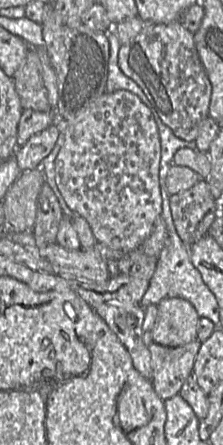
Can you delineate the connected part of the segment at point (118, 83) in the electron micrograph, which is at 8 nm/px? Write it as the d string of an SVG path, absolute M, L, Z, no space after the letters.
M111 24L107 29L107 36L109 42L109 63L108 63L108 77L105 92L112 93L118 90L129 91L138 96L141 101L146 104L152 112L155 111L153 101L150 101L141 88L135 81L127 77L120 69L118 65L118 53L120 46L122 45L115 34L116 24Z

